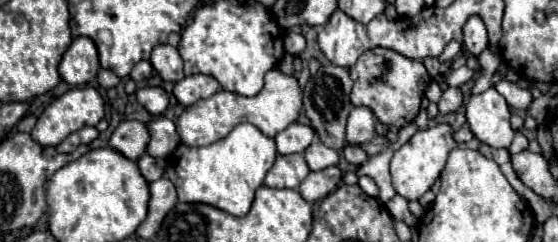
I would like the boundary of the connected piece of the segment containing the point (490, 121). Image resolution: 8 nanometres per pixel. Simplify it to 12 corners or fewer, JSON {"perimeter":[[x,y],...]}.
{"perimeter":[[495,87],[471,95],[465,117],[473,135],[509,147],[511,111]]}

